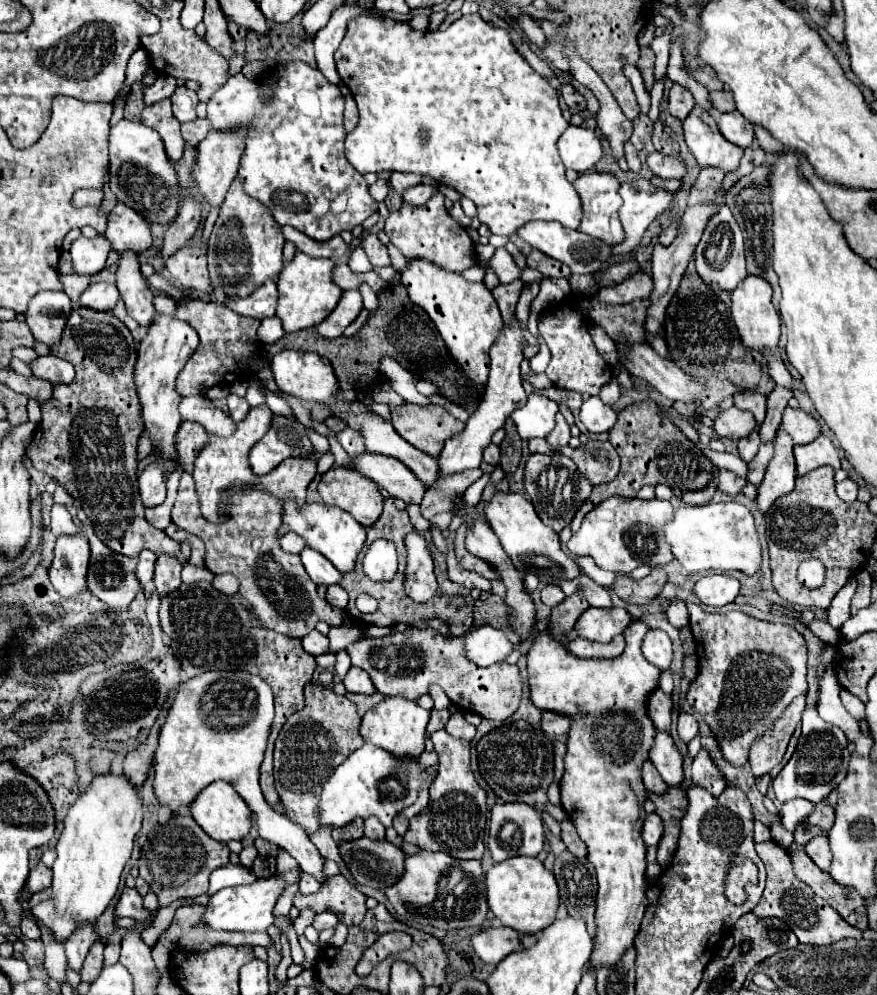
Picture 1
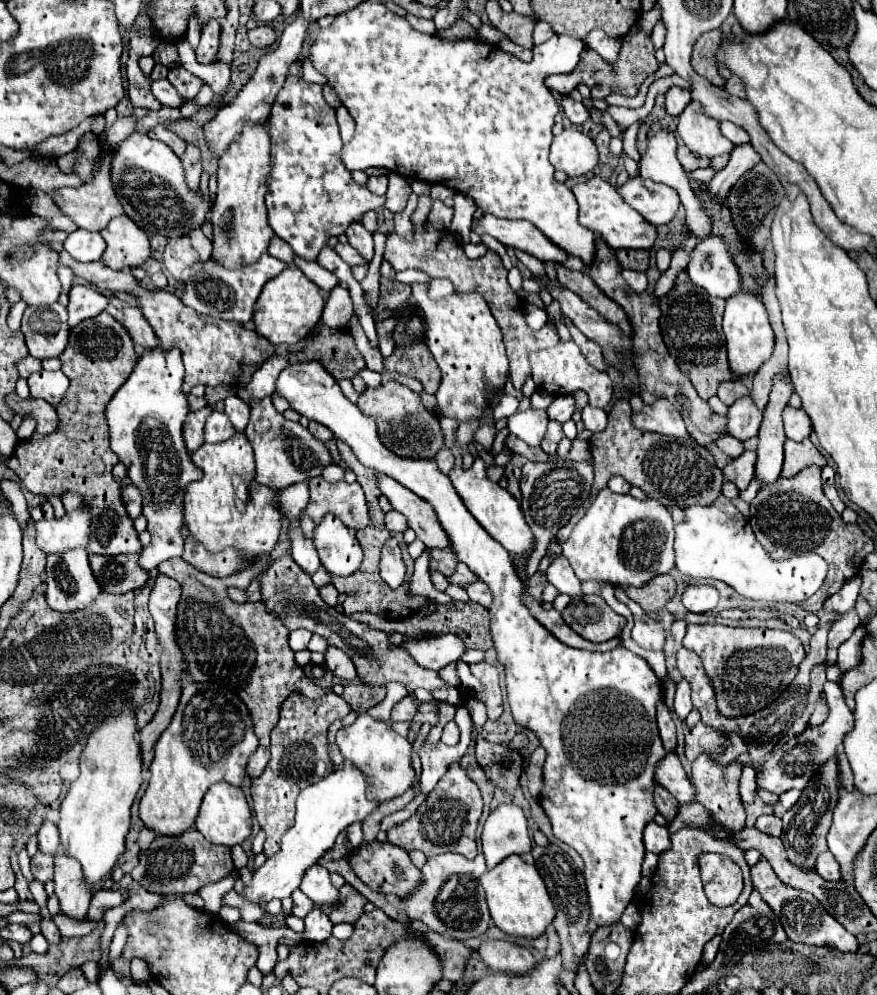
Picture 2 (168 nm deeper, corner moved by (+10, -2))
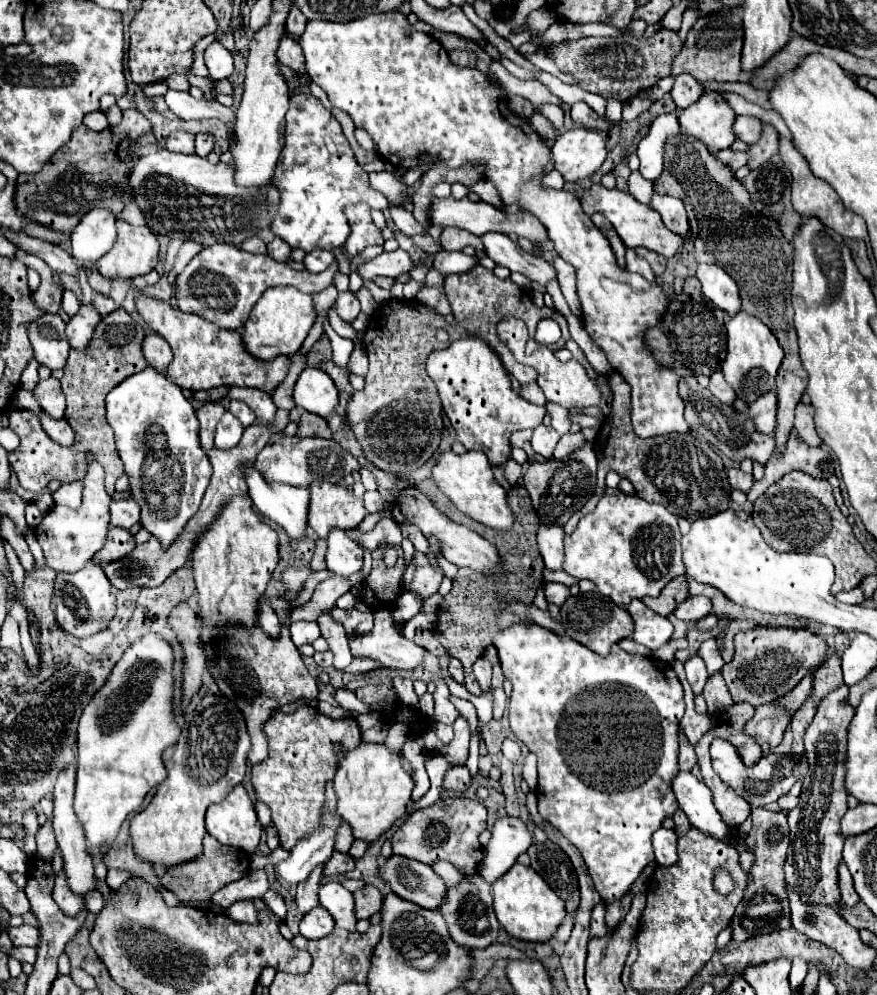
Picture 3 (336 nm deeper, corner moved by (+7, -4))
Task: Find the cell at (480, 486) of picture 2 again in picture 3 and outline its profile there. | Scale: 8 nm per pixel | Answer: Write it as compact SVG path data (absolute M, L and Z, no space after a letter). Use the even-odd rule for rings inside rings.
M471 450L471 452L465 452L461 456L457 456L453 452L445 452L433 468L433 480L437 482L439 490L463 514L467 514L475 522L481 522L481 524L485 524L489 528L495 528L495 530L511 530L511 526L515 522L515 516L513 516L513 510L507 502L507 492L495 480L491 464L487 462L487 458L481 450Z

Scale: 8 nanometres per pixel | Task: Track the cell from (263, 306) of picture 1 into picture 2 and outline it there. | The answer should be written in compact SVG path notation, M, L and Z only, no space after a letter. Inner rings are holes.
M268 252L262 254L262 258L254 264L246 264L238 270L228 270L216 260L206 260L206 262L194 262L188 270L188 278L184 280L184 294L182 302L196 310L198 314L206 314L212 318L222 318L222 320L234 320L240 324L246 324L252 320L254 314L254 304L258 294L262 292L262 286L278 276L282 270L286 270L288 264L270 256Z

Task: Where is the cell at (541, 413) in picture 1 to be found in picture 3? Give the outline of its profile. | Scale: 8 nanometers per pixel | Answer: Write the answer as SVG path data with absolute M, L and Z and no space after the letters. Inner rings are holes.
M535 426L533 428L533 438L531 438L531 446L537 454L545 456L545 458L551 458L553 456L553 448L555 444L559 442L559 434L551 428L551 426Z

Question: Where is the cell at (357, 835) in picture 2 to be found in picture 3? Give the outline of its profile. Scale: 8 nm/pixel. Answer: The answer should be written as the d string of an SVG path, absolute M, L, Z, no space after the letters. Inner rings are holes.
M341 822L339 826L339 832L337 832L337 842L335 842L335 850L339 852L349 852L351 844L355 842L353 838L353 832L351 832L351 826L347 822Z

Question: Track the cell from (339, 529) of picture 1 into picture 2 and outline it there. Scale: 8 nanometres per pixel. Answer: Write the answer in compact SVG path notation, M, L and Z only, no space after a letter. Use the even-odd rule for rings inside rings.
M324 516L314 528L314 546L324 568L334 576L350 576L360 568L360 544L352 530L334 516Z

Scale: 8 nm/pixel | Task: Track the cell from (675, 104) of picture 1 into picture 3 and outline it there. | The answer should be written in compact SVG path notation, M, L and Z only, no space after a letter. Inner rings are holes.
M679 74L675 78L671 96L673 96L673 102L677 104L677 108L691 106L693 102L697 102L701 98L701 94L703 94L703 88L691 74Z

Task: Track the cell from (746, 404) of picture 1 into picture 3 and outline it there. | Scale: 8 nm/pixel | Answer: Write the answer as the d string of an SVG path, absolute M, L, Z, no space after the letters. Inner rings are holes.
M713 372L713 374L711 374L709 390L713 392L713 396L715 396L719 402L725 402L725 404L733 404L735 398L737 398L735 390L725 382L725 378L723 378L721 372Z

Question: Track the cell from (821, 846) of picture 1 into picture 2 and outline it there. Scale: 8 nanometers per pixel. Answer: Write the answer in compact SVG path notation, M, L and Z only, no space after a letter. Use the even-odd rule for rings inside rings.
M824 852L822 856L818 856L816 872L818 872L824 880L830 880L830 882L838 882L838 880L842 880L840 864L838 864L836 858L832 856L832 852Z

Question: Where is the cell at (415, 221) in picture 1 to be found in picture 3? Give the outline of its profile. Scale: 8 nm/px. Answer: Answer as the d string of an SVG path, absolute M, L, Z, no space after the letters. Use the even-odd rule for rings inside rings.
M475 266L473 270L463 272L463 274L449 274L449 276L445 278L445 294L447 294L447 300L449 300L449 304L451 304L451 312L453 312L453 316L455 316L455 322L457 322L463 330L467 330L467 332L471 332L471 334L475 334L475 332L481 334L481 336L493 346L493 350L499 354L499 358L503 360L503 366L507 368L507 372L509 372L511 376L515 376L521 386L535 382L535 380L537 380L537 372L535 372L531 366L519 364L519 362L513 358L513 352L501 342L501 338L497 338L497 322L501 322L501 318L509 318L509 316L521 318L521 320L527 324L527 328L529 328L529 336L535 336L535 326L539 324L539 320L543 320L543 318L553 318L553 320L557 320L559 326L561 326L563 336L559 338L559 342L549 344L549 348L551 348L553 352L559 350L559 348L563 348L565 342L571 338L571 332L569 332L569 328L567 328L567 320L565 320L559 312L555 312L555 310L551 310L551 308L547 308L547 306L545 306L543 310L537 308L529 296L527 296L527 300L523 300L523 294L525 294L525 292L523 292L511 278L499 280L491 270L485 270L485 268L481 268L481 266Z

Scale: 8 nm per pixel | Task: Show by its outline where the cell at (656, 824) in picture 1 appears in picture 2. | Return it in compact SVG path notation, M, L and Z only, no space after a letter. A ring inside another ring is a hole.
M650 822L644 830L644 844L646 844L646 850L648 852L654 852L654 854L662 854L670 848L670 832L666 826L658 826L656 822Z

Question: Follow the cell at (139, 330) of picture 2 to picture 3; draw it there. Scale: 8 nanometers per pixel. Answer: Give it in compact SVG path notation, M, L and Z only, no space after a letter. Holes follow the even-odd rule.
M151 332L151 334L145 336L143 354L145 354L147 362L149 362L155 370L159 370L159 372L163 372L163 374L165 374L165 370L167 370L171 358L173 358L171 348L167 346L165 338L161 338L161 336L155 334L155 332Z

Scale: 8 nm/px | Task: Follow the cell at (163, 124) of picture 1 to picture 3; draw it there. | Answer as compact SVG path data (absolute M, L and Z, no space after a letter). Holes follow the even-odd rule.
M173 132L165 140L165 148L167 150L173 150L173 152L181 152L181 154L195 154L193 140L195 140L195 134L189 134L189 132Z

